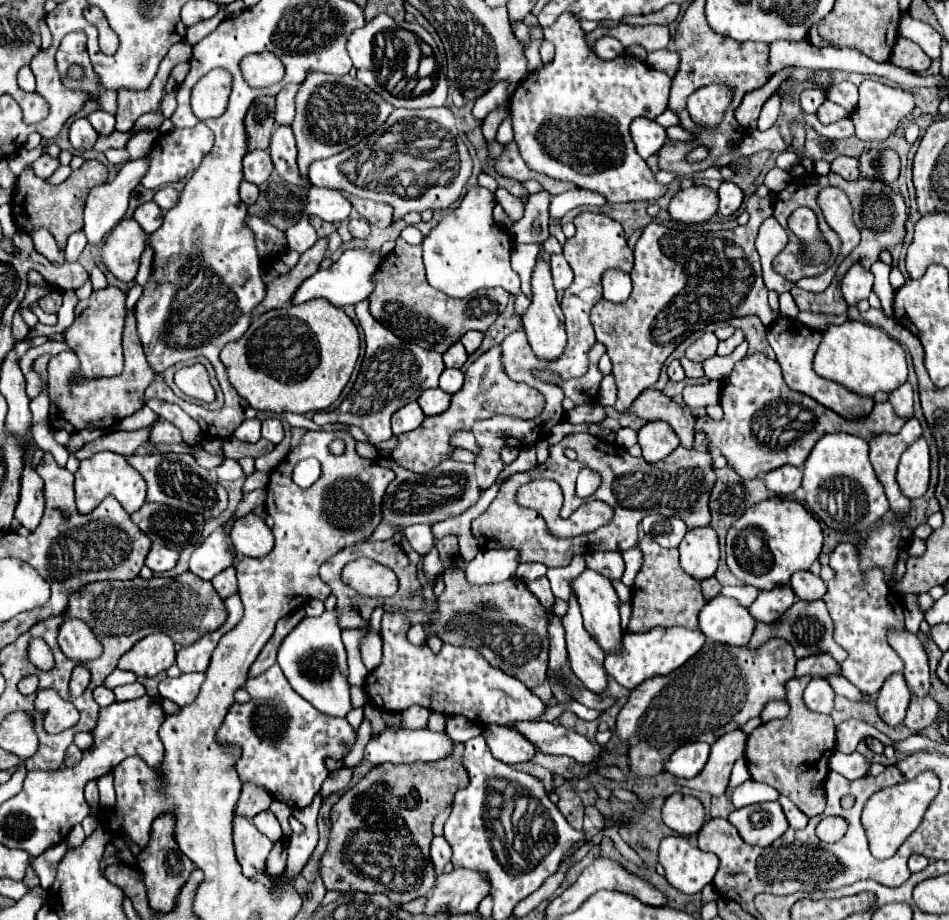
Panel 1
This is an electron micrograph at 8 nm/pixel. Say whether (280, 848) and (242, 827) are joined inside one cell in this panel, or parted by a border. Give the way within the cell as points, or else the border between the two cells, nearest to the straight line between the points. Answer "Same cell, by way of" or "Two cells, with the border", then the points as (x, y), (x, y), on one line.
Two cells, with the border (265, 877), (264, 869), (266, 869), (266, 862), (275, 843)

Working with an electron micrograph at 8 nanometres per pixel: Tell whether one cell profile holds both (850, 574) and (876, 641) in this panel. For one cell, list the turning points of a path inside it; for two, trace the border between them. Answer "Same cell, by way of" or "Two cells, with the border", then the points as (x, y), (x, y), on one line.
Same cell, by way of (868, 606)

